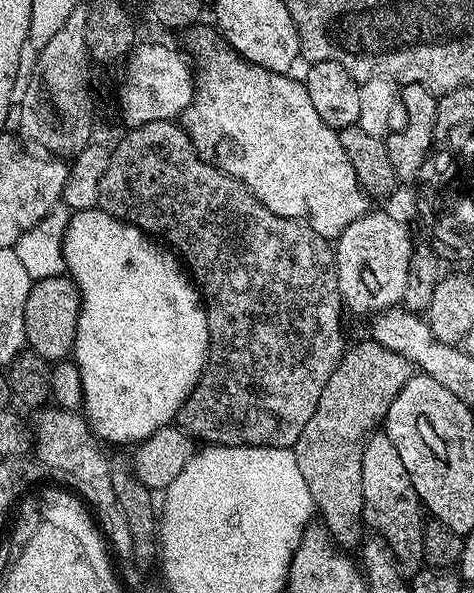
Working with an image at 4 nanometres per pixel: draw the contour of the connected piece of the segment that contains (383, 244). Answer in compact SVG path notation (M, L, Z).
M364 214L355 220L335 240L337 279L344 309L353 314L380 315L389 307L396 307L404 296L409 258L415 238L397 218L389 214Z

